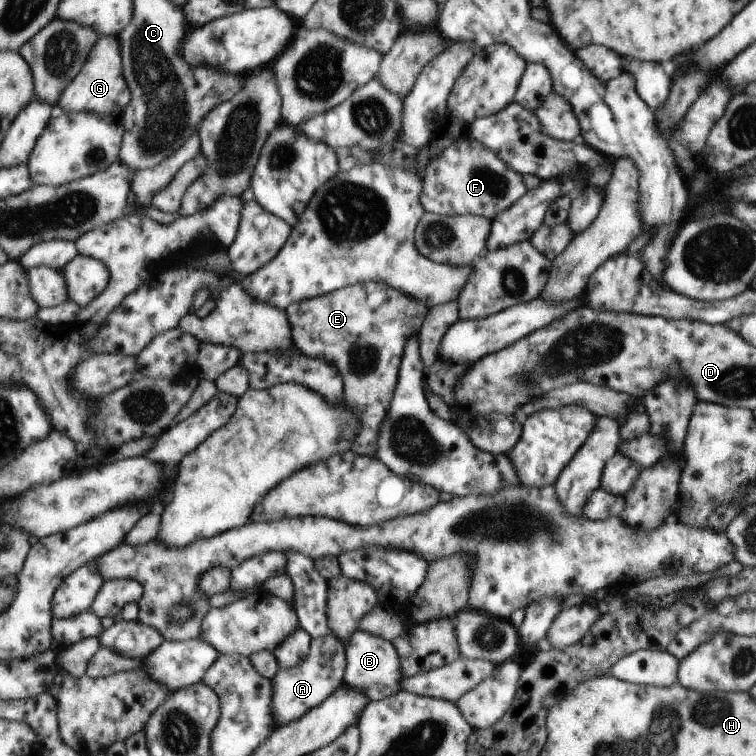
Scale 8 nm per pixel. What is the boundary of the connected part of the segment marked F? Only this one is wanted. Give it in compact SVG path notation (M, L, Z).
M466 135L435 155L421 176L424 212L438 215L475 215L492 221L498 212L508 209L527 192L520 174L507 167L493 151Z

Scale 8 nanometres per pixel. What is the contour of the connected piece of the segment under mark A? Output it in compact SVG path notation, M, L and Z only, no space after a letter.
M337 637L313 639L308 657L297 668L279 669L272 678L272 715L279 726L303 718L310 710L323 705L337 689L343 686L347 666L344 648Z

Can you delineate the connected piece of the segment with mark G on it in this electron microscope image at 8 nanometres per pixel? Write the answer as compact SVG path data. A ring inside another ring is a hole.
M100 37L92 48L80 76L64 90L60 106L64 112L93 112L100 115L119 115L132 101L132 90L124 75L124 58L118 37Z

